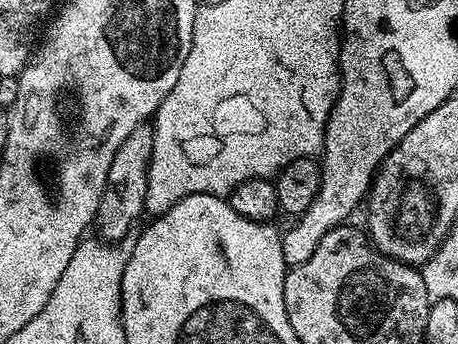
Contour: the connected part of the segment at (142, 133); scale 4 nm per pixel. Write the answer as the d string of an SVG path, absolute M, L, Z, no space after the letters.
M149 124L138 125L120 147L116 147L116 155L112 159L112 167L108 167L108 183L104 195L100 199L96 229L101 240L111 243L121 242L121 237L131 236L130 228L138 221L138 216L143 216L146 207L146 192L148 191L148 179L150 178L150 160L152 159L152 147L154 146L154 130Z

